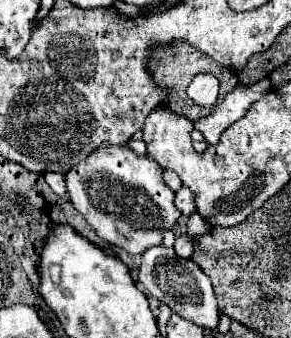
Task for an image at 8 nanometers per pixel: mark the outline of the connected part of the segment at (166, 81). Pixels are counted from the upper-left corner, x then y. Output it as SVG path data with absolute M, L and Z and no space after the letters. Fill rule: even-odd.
M179 43L179 47L172 47L172 45L155 47L155 53L153 53L151 59L149 59L149 71L151 71L153 79L155 79L159 85L165 85L165 87L169 87L169 89L173 91L163 105L167 105L171 111L175 111L175 113L179 113L179 115L183 115L183 117L187 117L187 119L191 119L191 121L197 121L197 119L209 115L205 107L193 105L193 103L187 99L187 95L185 95L185 87L189 85L189 81L191 81L197 73L211 73L211 75L215 75L215 77L219 79L219 83L221 83L221 89L219 89L219 95L221 95L221 97L225 97L227 93L231 93L231 91L237 87L237 83L239 83L239 79L237 79L235 73L223 69L219 63L215 63L213 59L209 59L209 55L201 53L199 49L195 49L195 47L187 45L187 43Z

